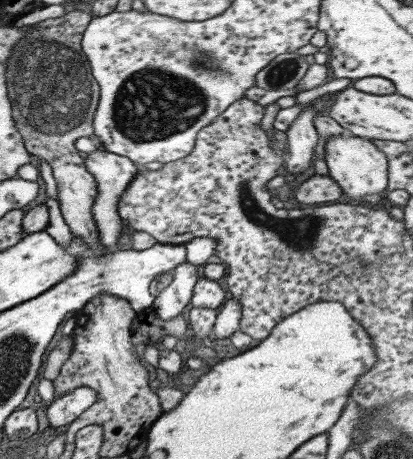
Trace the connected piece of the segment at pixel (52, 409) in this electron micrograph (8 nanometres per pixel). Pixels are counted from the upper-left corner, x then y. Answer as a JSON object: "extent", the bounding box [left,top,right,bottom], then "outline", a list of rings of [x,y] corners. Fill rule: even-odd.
{"extent":[45,387,97,429],"outline":[[[87,387],[77,388],[45,405],[47,420],[51,427],[64,429],[79,418],[97,401],[97,392]]]}

